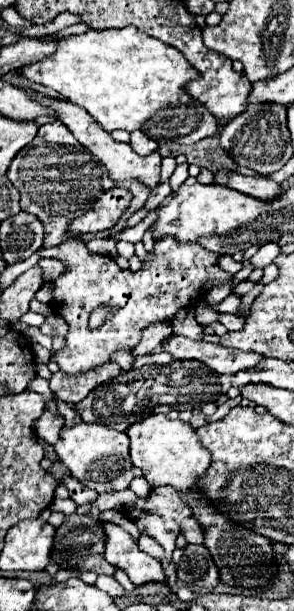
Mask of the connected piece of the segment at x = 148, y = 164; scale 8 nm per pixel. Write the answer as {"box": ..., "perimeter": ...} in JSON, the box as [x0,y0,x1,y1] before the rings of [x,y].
{"box":[35,95,161,187],"perimeter":[[[35,95],[37,101],[43,101],[45,105],[51,105],[57,113],[59,113],[59,121],[65,123],[71,133],[79,139],[79,143],[95,157],[99,157],[99,161],[107,167],[109,171],[109,177],[117,183],[117,181],[123,181],[123,179],[137,179],[141,181],[143,185],[147,187],[157,187],[159,185],[159,169],[161,169],[161,155],[155,151],[147,157],[139,157],[127,143],[117,143],[111,139],[109,133],[103,133],[103,129],[99,129],[99,125],[95,125],[95,121],[91,121],[91,115],[85,111],[85,109],[79,109],[77,105],[71,105],[71,101],[55,101],[55,99],[49,99],[49,97],[41,97],[41,95]]]}

